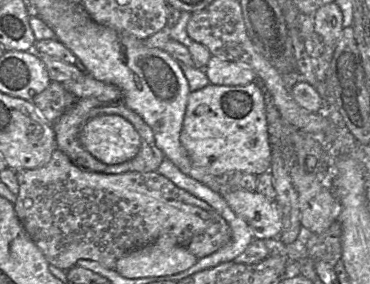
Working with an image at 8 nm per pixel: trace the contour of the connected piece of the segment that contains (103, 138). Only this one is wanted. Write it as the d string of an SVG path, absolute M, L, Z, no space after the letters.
M100 115L90 119L83 126L79 140L87 152L107 165L132 160L141 146L139 133L119 115Z

